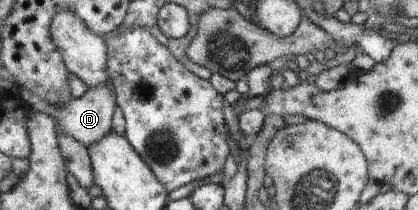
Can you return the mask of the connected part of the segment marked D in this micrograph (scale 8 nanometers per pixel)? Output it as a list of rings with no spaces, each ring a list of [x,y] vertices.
[[[108,87],[88,88],[82,98],[74,98],[72,101],[59,107],[52,107],[46,100],[32,95],[25,89],[20,91],[20,98],[24,101],[25,107],[48,114],[55,120],[55,126],[60,128],[60,133],[65,133],[74,138],[86,149],[103,140],[112,131],[111,119],[117,104],[113,89]]]

